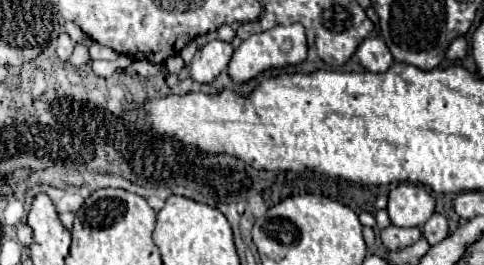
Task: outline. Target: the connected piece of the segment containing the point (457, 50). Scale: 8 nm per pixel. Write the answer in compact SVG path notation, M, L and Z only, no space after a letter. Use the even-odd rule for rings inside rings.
M459 37L459 39L455 39L455 41L451 43L451 47L447 49L447 59L449 59L449 61L455 61L455 59L465 57L465 53L467 53L467 41L465 41L465 37Z

